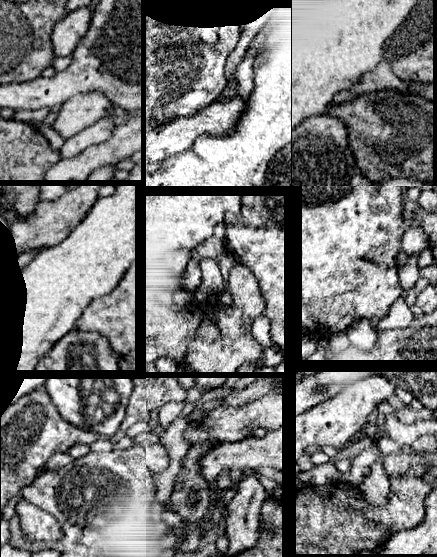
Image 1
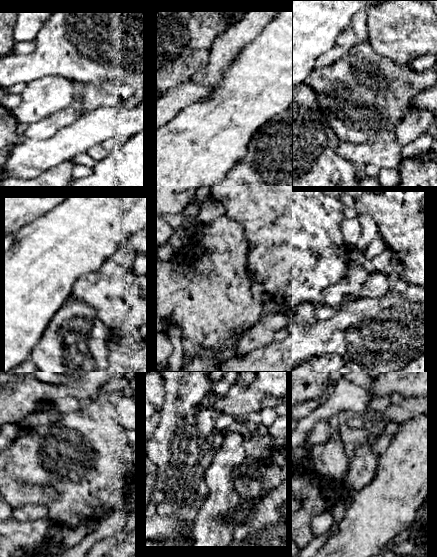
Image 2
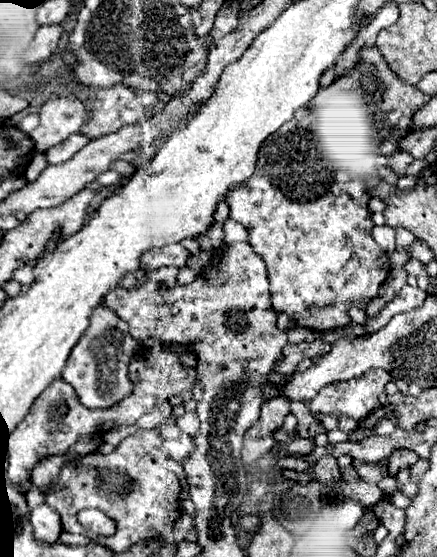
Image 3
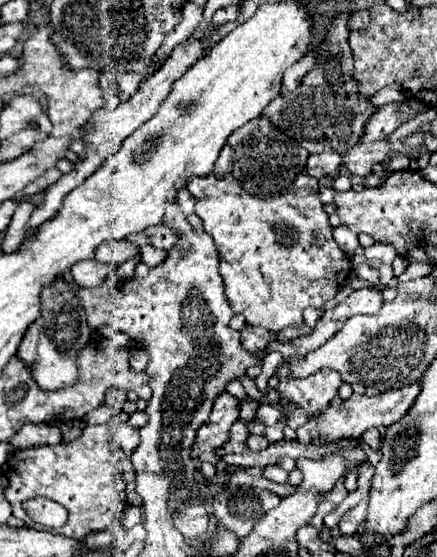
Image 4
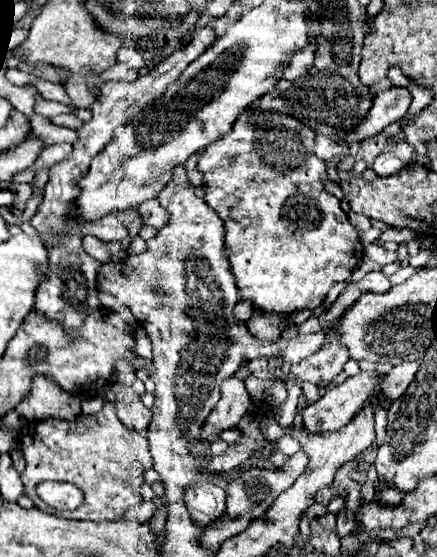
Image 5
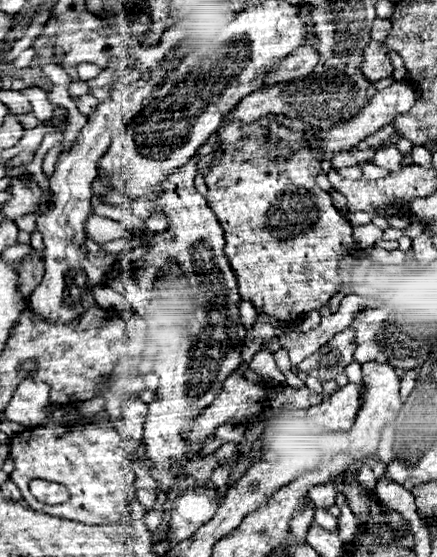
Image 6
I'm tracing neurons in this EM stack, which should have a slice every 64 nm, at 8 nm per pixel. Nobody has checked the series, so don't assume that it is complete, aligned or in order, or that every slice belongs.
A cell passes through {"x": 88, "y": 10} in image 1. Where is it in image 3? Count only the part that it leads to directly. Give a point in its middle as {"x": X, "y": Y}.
{"x": 46, "y": 40}

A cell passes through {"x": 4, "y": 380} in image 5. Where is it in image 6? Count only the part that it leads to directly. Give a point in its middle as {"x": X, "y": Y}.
{"x": 77, "y": 359}

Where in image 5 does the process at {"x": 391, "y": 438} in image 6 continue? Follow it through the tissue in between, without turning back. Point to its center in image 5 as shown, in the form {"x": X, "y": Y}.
{"x": 381, "y": 418}

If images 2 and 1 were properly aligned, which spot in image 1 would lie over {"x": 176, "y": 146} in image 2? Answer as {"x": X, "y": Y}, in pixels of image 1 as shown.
{"x": 194, "y": 168}

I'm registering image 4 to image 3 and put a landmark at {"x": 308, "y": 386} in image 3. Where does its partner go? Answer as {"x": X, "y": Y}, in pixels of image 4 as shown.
{"x": 262, "y": 385}

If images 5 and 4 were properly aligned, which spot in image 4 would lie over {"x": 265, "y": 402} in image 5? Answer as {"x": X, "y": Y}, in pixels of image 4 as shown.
{"x": 253, "y": 417}

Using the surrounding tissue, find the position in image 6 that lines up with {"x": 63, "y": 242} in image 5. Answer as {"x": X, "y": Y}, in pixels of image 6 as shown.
{"x": 68, "y": 242}

